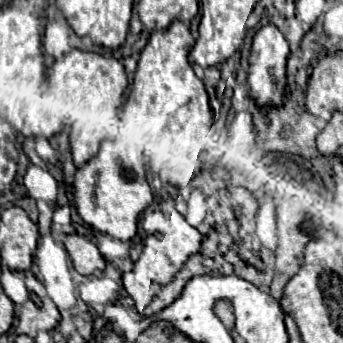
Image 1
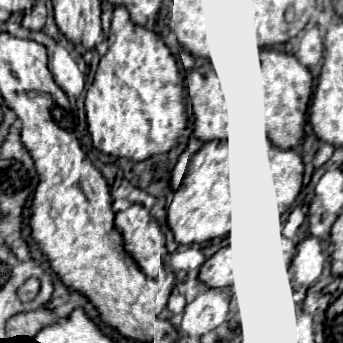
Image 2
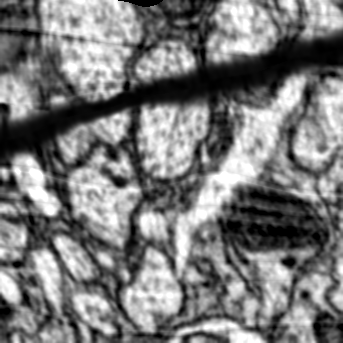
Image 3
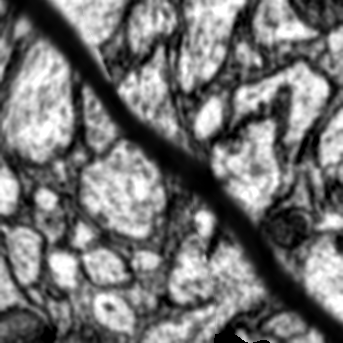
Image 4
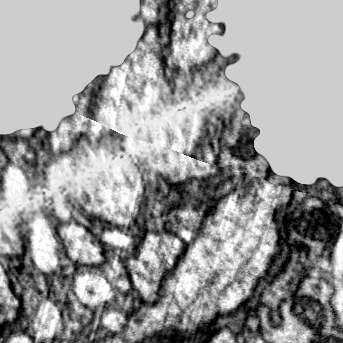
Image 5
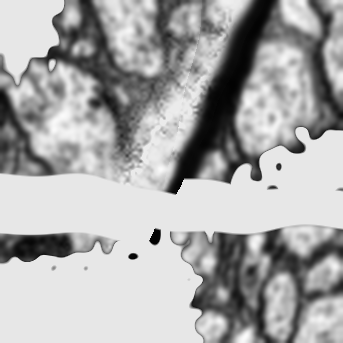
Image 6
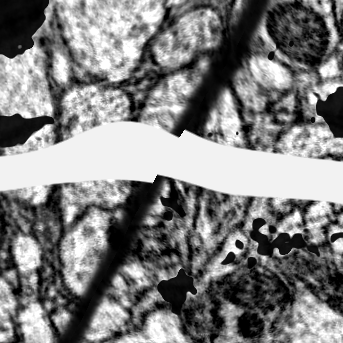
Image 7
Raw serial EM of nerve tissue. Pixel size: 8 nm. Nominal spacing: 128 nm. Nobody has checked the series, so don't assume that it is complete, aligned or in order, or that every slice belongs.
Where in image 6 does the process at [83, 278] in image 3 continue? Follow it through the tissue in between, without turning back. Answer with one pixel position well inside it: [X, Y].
[205, 329]

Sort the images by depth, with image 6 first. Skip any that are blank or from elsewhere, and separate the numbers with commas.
6, 4, 2, 5, 7, 1, 3

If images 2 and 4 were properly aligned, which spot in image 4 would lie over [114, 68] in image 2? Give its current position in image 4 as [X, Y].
[158, 107]

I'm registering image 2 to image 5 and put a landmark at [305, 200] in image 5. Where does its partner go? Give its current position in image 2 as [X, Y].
[30, 158]

